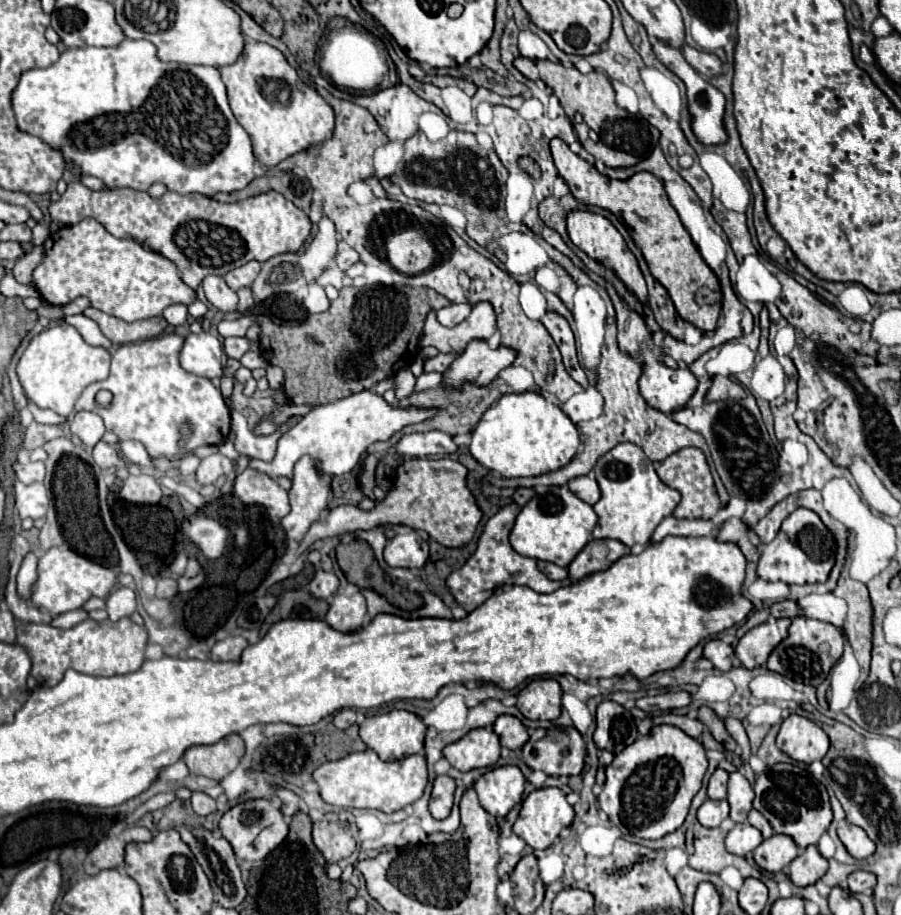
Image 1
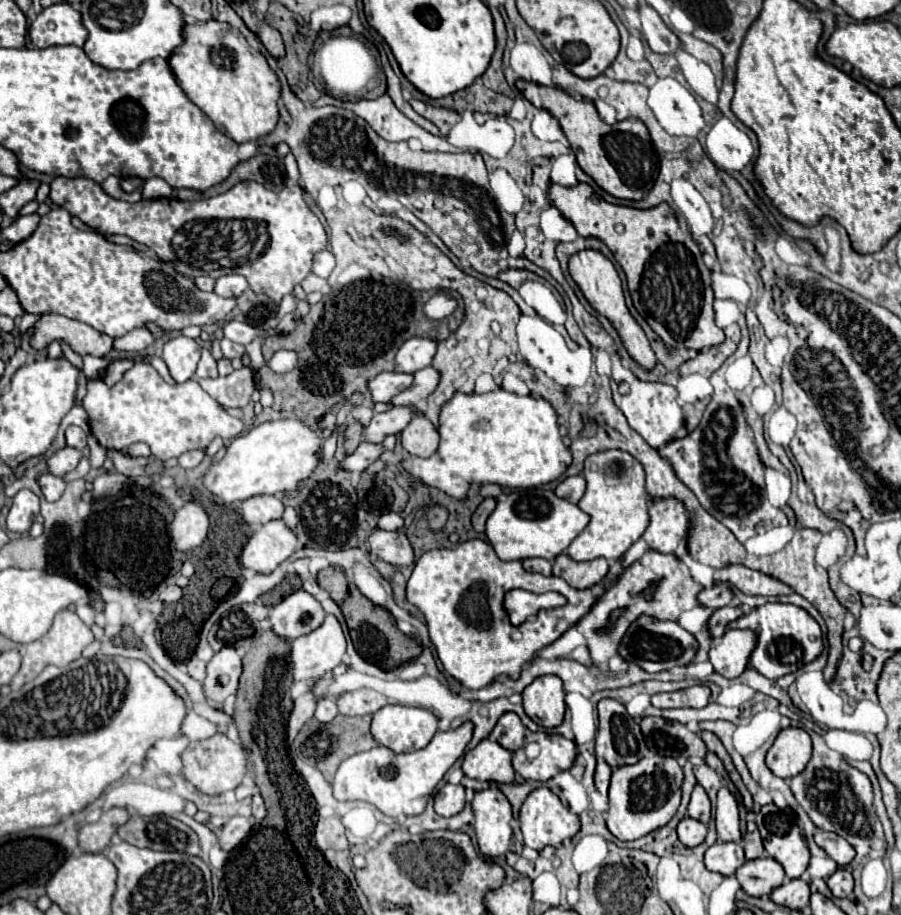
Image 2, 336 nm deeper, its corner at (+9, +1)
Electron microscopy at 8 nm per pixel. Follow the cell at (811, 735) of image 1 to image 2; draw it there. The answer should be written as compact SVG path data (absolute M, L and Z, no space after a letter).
M783 728L767 752L767 766L779 778L799 774L811 758L811 736L803 728Z

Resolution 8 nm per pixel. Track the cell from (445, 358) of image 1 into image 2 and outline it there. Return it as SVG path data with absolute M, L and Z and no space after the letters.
M381 372L377 378L369 382L369 390L375 402L389 402L393 396L409 388L413 382L413 374L405 372Z

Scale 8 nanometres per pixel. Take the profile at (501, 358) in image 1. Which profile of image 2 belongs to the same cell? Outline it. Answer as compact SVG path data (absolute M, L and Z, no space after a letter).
M391 408L387 412L375 414L371 424L365 428L365 438L369 442L383 442L387 434L401 432L413 416L415 416L413 408Z

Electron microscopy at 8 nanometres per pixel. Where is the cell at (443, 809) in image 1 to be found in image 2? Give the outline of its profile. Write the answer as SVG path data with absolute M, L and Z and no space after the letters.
M445 784L433 798L435 812L439 816L459 814L465 806L465 790L461 784Z

